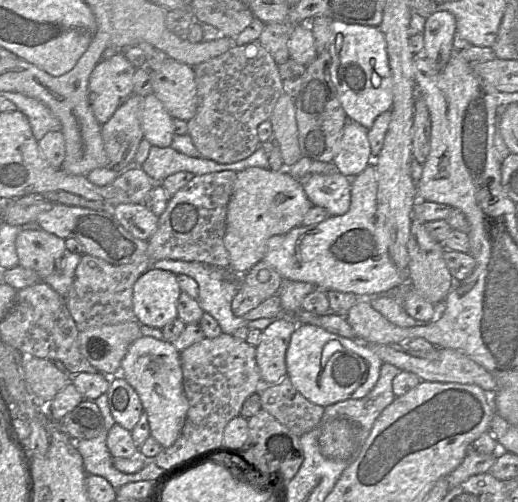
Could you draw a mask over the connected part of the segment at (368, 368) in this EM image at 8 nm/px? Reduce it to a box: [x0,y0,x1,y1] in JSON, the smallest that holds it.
[285,324,383,407]

